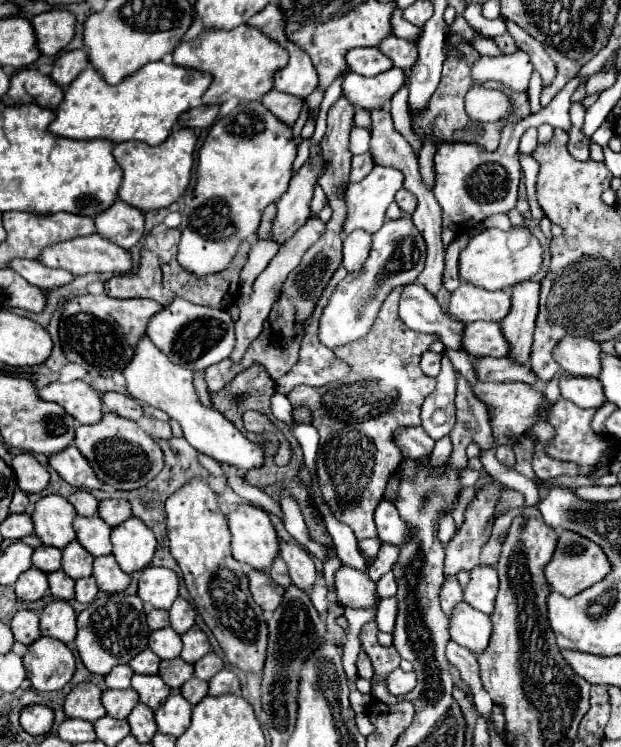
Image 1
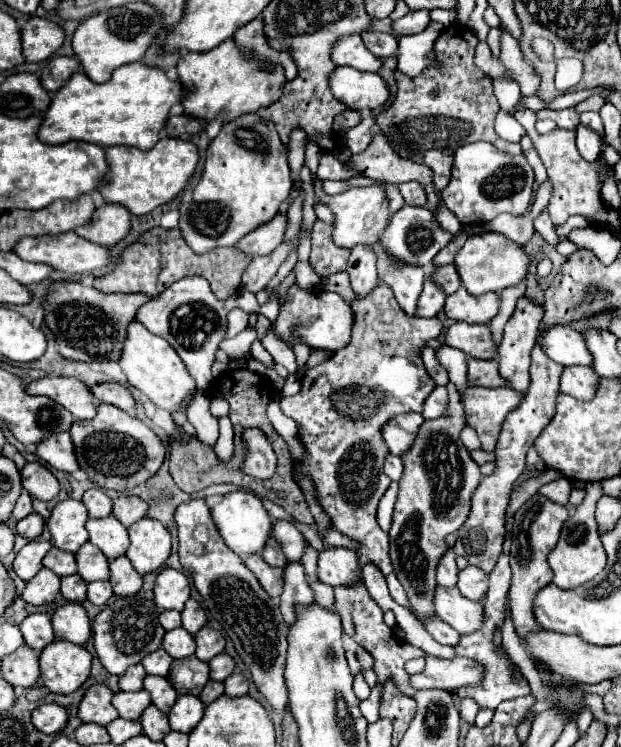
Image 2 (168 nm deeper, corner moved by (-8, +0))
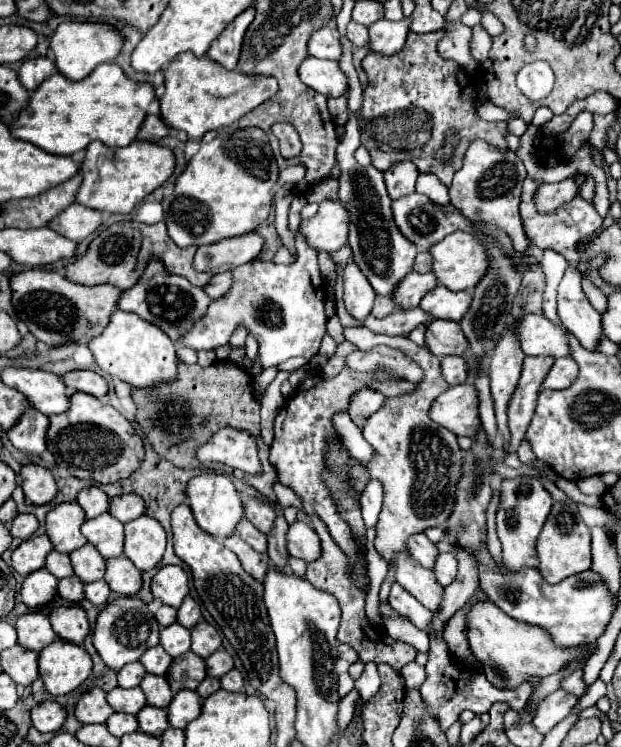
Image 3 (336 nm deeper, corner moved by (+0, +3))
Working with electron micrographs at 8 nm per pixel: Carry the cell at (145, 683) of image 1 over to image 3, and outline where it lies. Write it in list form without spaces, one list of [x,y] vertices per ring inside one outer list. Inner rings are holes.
[[[148,673],[148,675],[142,679],[140,687],[142,687],[148,703],[154,705],[154,707],[166,709],[166,707],[170,705],[172,697],[174,697],[172,691],[170,691],[170,685],[168,685],[168,681],[166,681],[166,677],[160,677],[160,675]]]

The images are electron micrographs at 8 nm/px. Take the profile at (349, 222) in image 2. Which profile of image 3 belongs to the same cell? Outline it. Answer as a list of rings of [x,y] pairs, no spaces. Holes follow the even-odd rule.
[[[322,201],[314,217],[302,219],[298,231],[314,251],[334,253],[348,241],[348,211],[340,201]]]

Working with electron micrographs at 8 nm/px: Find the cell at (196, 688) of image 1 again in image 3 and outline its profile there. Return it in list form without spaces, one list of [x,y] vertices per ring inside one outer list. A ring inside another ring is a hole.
[[[206,677],[200,685],[198,685],[198,695],[202,697],[202,699],[206,699],[206,697],[210,697],[212,693],[216,693],[220,689],[220,679],[216,679],[216,677]]]

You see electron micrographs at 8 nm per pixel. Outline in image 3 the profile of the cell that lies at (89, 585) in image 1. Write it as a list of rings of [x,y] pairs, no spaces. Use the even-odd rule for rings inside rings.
[[[104,579],[94,581],[94,583],[88,583],[88,585],[84,587],[84,593],[86,593],[86,599],[88,599],[92,605],[106,605],[108,599],[110,599],[110,595],[112,595],[112,591],[110,591],[110,587],[106,585]]]

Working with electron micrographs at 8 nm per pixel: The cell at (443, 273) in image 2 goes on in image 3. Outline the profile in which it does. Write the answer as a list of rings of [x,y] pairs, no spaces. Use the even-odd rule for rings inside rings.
[[[408,273],[394,289],[392,293],[392,301],[400,307],[400,309],[412,309],[418,307],[420,299],[424,297],[426,291],[434,289],[438,285],[434,273]]]

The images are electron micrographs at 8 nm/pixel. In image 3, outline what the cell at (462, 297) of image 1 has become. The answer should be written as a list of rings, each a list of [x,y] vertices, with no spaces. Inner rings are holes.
[[[436,285],[422,297],[420,309],[428,313],[434,319],[450,319],[450,321],[460,321],[462,315],[468,311],[472,303],[472,295],[468,291],[450,291],[442,285]]]

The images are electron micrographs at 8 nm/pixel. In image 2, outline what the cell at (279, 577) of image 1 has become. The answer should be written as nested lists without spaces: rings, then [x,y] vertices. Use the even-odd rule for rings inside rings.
[[[274,538],[268,540],[266,548],[262,550],[262,558],[264,558],[266,564],[270,564],[270,566],[274,566],[274,568],[282,568],[282,570],[284,570],[286,564],[288,564],[286,556],[282,556],[282,548],[278,548],[278,542],[276,542]]]

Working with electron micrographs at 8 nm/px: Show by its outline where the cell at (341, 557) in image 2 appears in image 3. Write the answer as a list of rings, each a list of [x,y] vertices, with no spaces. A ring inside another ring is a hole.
[[[296,519],[294,523],[288,525],[288,533],[286,533],[286,545],[288,551],[294,557],[302,557],[308,563],[316,561],[320,557],[320,545],[318,545],[318,535],[314,533],[314,529],[310,529],[310,525],[306,521]]]

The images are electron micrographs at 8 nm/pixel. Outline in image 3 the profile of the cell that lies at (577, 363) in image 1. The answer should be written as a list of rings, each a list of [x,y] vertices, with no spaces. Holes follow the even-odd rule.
[[[522,315],[514,323],[514,333],[526,355],[568,355],[566,333],[544,315]]]

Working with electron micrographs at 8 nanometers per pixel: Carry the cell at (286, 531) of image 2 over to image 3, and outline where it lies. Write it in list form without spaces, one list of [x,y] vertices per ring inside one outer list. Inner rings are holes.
[[[246,499],[244,501],[244,515],[258,527],[262,533],[268,533],[274,527],[274,509],[268,501],[262,499]]]

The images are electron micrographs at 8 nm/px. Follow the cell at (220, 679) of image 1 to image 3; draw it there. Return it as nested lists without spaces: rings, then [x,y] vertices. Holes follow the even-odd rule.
[[[232,669],[232,671],[226,673],[220,681],[222,681],[222,689],[226,689],[226,691],[242,691],[244,675],[242,675],[238,669]]]

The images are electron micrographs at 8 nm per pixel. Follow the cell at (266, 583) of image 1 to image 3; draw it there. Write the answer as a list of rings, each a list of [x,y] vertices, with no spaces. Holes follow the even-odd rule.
[[[236,533],[230,535],[230,537],[226,537],[224,545],[238,555],[242,567],[244,567],[256,581],[264,581],[266,569],[268,569],[268,563],[270,563],[268,557],[266,557],[266,553],[254,551],[254,549],[252,549],[250,545],[246,545]]]

